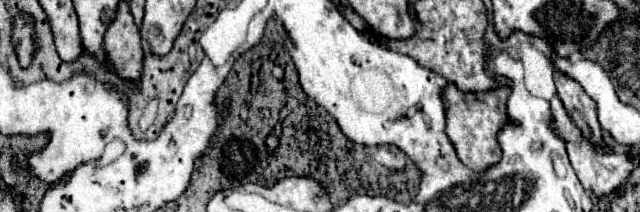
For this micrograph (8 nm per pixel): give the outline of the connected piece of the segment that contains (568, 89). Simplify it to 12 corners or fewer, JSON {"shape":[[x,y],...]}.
{"shape":[[553,67],[557,93],[593,145],[601,145],[597,109],[583,87]]}

